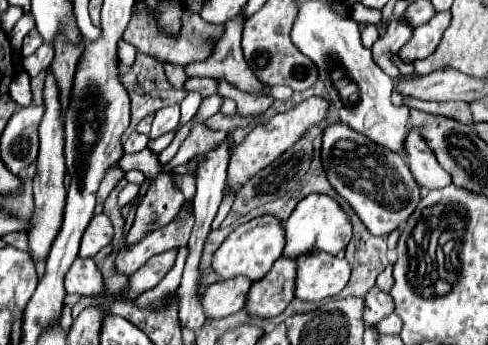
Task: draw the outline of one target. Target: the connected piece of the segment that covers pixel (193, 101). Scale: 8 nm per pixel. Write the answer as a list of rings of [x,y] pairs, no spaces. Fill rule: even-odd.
[[[191,91],[191,93],[185,97],[185,101],[181,103],[181,119],[179,119],[177,131],[179,131],[185,123],[189,123],[189,121],[193,119],[193,115],[195,115],[197,109],[199,109],[199,105],[201,105],[201,95],[195,93],[195,91]]]

